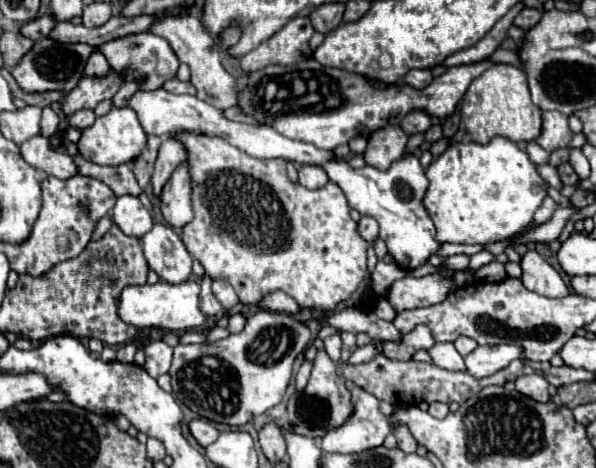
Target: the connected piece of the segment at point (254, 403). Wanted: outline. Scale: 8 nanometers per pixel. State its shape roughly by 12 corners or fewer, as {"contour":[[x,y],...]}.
{"contour":[[257,310],[175,346],[173,394],[241,428],[281,402],[309,328]]}

